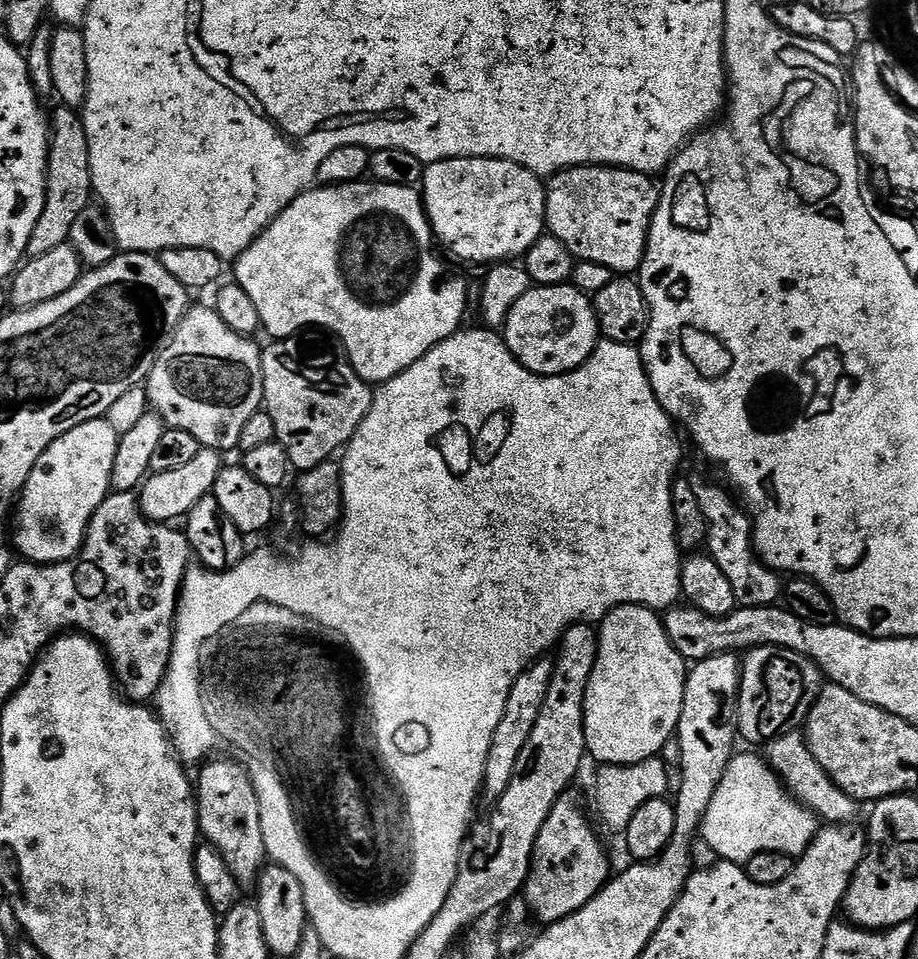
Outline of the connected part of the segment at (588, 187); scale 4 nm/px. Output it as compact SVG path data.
M585 164L583 168L567 168L564 172L557 172L546 184L544 222L547 231L566 242L577 261L598 262L598 266L606 266L614 274L639 273L648 245L648 231L660 204L661 185L652 180L655 179L647 172L609 168L603 164Z

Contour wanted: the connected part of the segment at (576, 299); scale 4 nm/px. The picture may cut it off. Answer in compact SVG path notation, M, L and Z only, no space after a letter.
M571 283L545 288L533 286L529 292L522 294L522 298L518 298L518 302L514 302L502 329L502 339L516 361L539 376L561 376L582 367L586 358L590 358L590 354L596 349L599 336L600 326L596 323L596 312L592 308L591 299Z

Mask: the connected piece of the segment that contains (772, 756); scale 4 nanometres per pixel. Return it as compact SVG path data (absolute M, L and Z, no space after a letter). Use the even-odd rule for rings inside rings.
M789 730L767 745L768 764L760 756L749 760L733 758L722 774L722 782L710 798L709 813L716 812L716 840L714 852L719 859L732 864L747 865L754 854L781 852L799 858L816 837L818 823L812 812L817 812L828 824L847 824L855 821L857 801L852 800L818 766L814 754L810 754L808 741L799 731ZM784 784L808 808L796 812L796 800L784 789Z

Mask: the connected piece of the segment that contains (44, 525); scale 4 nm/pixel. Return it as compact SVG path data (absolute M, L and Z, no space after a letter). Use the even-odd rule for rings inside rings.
M111 419L82 422L82 426L62 434L34 462L34 470L30 470L30 478L26 478L26 486L18 497L20 529L14 532L15 551L19 555L21 552L25 561L57 564L80 553L98 506L110 494L120 438Z

